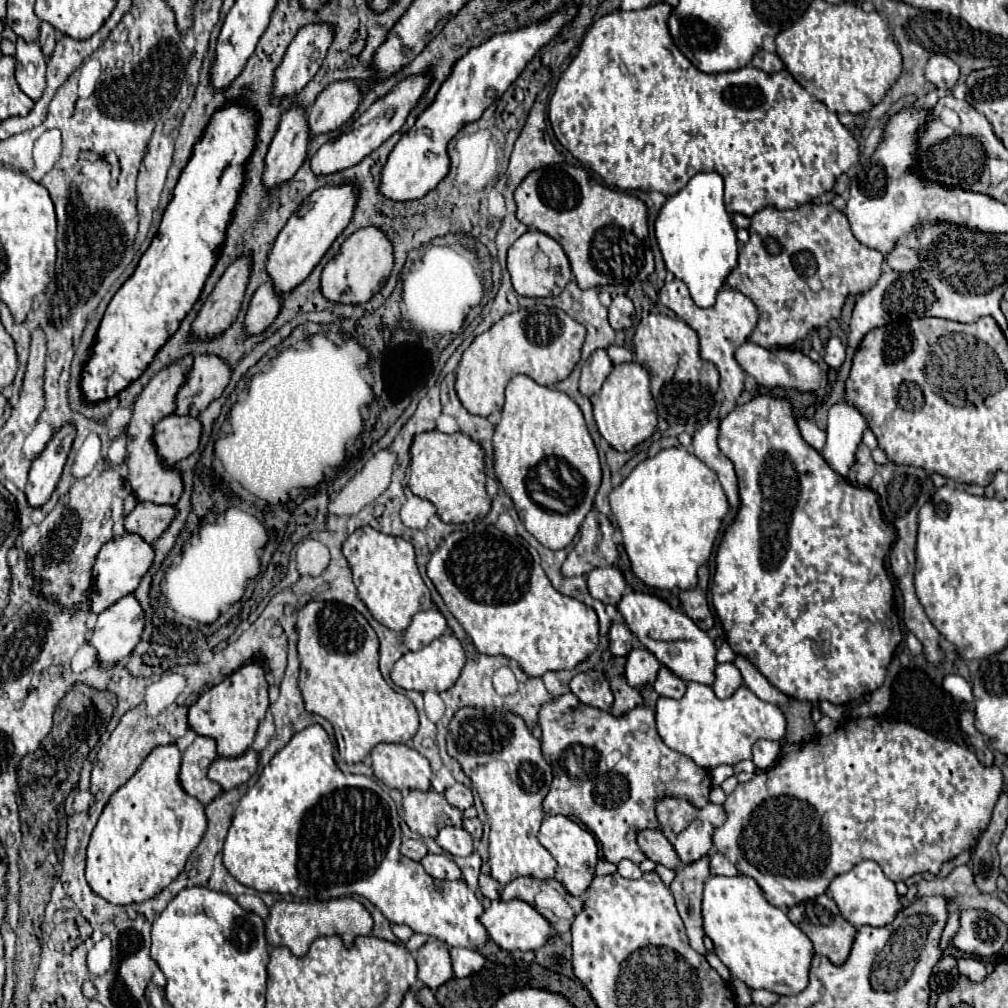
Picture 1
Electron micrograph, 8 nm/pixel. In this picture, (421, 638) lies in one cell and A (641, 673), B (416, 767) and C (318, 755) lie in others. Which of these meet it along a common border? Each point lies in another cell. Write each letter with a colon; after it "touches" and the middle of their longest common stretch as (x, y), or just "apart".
A: apart
B: apart
C: apart

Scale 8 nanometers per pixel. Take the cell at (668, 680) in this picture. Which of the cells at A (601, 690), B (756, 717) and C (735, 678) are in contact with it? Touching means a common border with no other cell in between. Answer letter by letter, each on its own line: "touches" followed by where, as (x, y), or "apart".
A: apart
B: touches (674, 697)
C: apart

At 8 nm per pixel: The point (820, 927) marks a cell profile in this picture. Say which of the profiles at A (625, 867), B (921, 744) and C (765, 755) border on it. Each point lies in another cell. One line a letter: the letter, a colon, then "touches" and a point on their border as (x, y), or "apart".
A: apart
B: touches (806, 900)
C: apart

